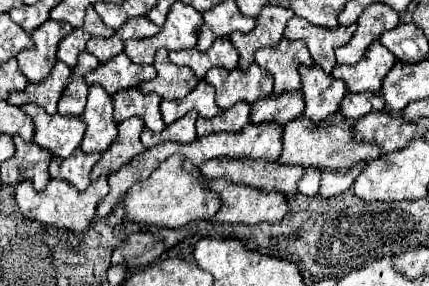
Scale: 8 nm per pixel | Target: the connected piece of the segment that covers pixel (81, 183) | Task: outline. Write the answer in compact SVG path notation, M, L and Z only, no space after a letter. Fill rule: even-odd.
M75 150L69 158L63 158L63 160L53 158L51 166L49 166L49 174L51 174L51 178L59 178L59 180L69 182L77 190L85 190L91 184L89 172L99 158L101 158L99 152L83 154L81 150Z

